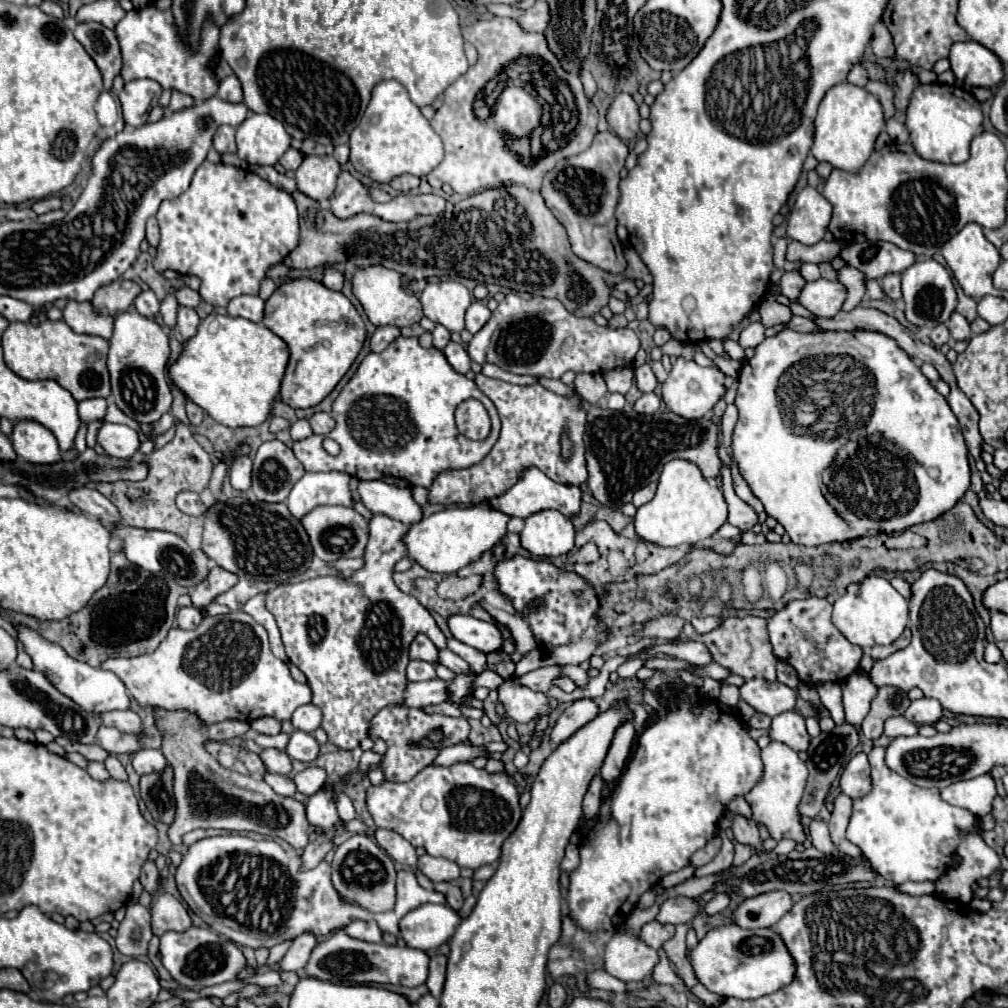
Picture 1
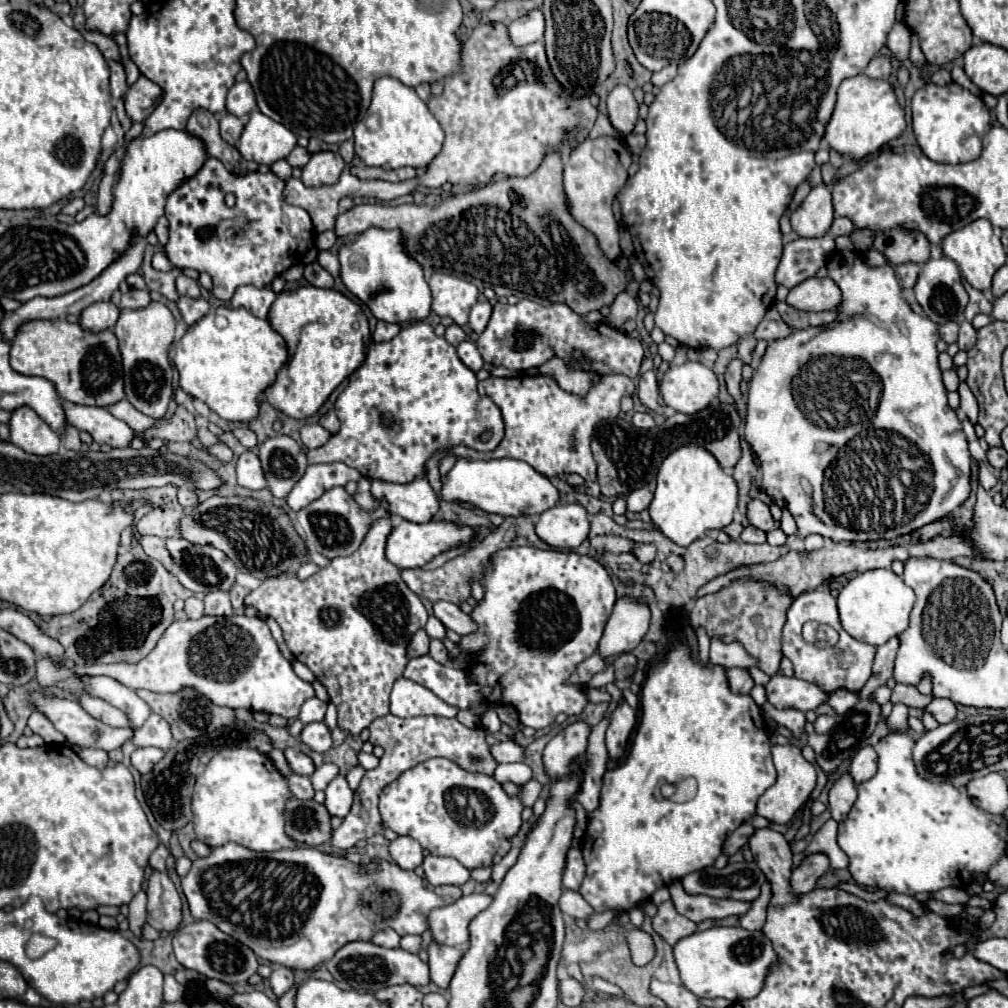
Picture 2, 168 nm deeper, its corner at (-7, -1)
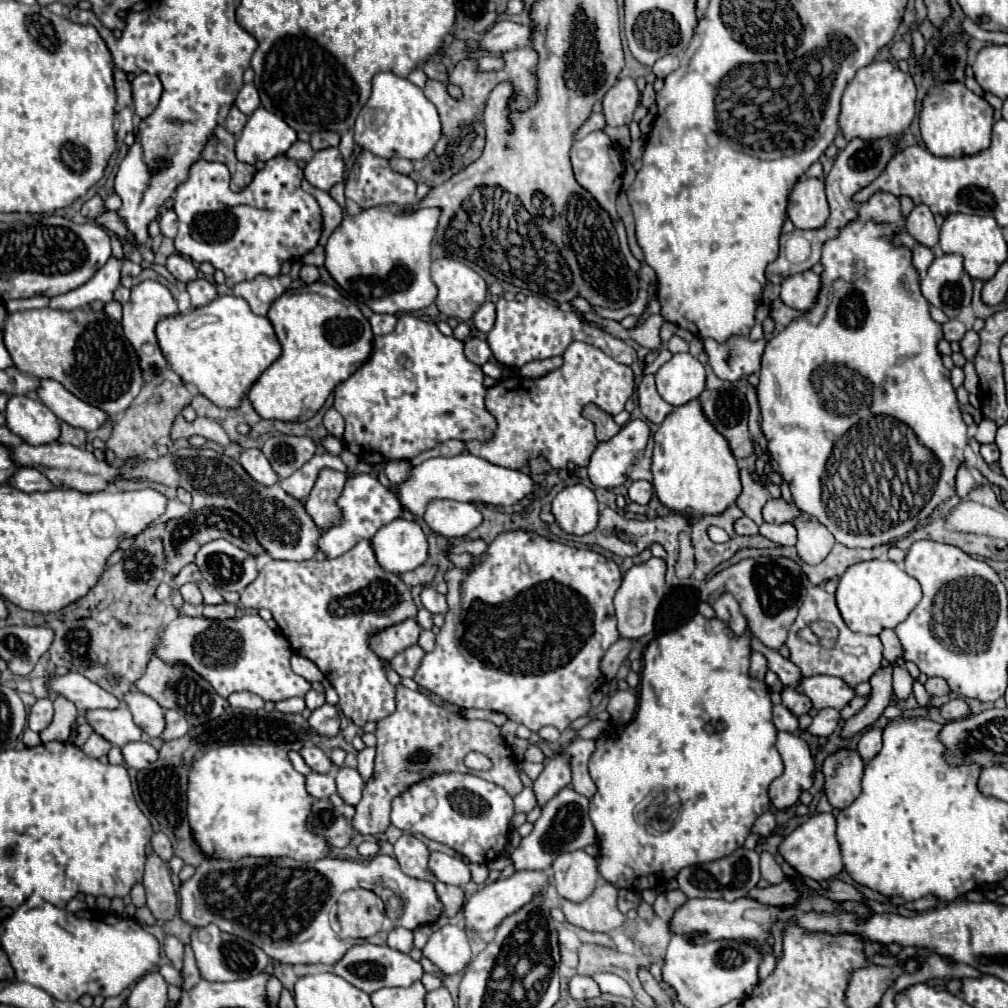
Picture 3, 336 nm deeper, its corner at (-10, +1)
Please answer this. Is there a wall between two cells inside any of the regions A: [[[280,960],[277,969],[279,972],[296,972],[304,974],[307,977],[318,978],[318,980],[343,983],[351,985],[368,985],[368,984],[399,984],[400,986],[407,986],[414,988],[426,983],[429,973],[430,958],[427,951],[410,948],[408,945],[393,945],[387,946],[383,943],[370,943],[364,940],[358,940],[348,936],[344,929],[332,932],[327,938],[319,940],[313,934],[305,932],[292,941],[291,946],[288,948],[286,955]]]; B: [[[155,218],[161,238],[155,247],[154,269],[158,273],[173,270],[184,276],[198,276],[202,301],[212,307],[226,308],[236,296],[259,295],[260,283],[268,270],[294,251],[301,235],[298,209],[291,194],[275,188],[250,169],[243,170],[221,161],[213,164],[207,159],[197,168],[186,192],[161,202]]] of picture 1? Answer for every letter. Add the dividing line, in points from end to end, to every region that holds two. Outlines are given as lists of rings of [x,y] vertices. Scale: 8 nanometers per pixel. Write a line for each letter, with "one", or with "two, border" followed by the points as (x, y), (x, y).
A: two, border (318, 939), (302, 969), (303, 973)
B: one

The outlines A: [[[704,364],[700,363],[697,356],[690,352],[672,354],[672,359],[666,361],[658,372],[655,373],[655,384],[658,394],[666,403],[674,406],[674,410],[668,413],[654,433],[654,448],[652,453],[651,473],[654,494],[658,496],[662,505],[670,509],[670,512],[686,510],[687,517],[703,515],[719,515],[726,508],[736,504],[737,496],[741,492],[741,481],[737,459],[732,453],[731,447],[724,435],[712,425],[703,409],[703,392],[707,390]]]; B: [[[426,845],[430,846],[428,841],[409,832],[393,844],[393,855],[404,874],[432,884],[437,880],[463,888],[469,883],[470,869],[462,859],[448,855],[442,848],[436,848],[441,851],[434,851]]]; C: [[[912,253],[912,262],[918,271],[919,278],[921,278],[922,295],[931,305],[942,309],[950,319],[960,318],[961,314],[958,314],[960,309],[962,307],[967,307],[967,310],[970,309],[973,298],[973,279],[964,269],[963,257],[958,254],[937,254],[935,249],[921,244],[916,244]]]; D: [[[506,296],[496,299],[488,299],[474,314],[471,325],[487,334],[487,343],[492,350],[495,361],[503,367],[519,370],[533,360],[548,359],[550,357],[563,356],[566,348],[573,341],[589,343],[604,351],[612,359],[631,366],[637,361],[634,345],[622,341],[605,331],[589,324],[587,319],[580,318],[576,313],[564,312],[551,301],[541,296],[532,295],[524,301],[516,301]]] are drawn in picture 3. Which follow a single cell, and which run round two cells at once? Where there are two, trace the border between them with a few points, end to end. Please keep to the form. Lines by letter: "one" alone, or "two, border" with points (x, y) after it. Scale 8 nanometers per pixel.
A: two, border (701, 398), (692, 398), (674, 407)
B: two, border (430, 849), (428, 852), (428, 868), (437, 879)
C: two, border (936, 253), (926, 273), (921, 278)
D: two, border (494, 299), (495, 320), (492, 328), (486, 333)

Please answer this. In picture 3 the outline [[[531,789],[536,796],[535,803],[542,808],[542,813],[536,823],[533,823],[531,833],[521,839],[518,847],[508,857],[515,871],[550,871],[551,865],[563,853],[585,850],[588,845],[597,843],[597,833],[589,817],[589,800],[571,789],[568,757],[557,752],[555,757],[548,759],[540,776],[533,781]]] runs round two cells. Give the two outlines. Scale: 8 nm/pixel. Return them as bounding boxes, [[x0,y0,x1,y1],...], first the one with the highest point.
[[531,752,571,808],[509,786,597,871]]

